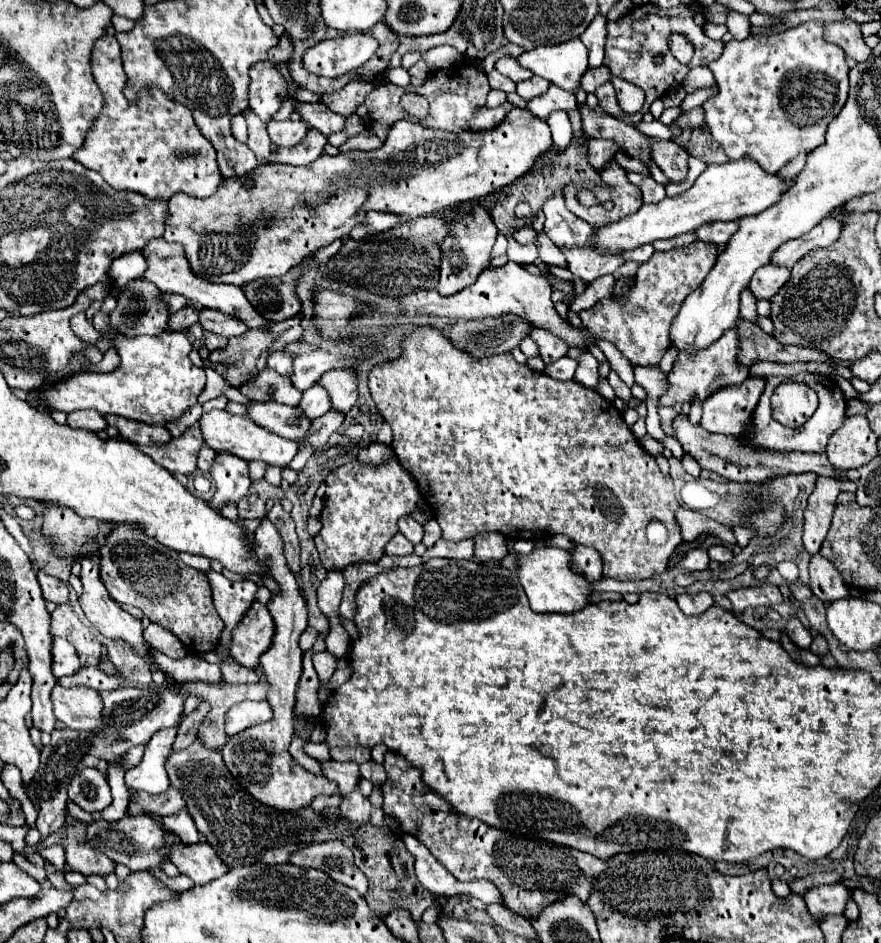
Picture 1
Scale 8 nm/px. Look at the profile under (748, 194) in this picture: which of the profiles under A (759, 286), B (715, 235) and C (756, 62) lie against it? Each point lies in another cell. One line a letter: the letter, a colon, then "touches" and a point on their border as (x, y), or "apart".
A: apart
B: touches (713, 221)
C: touches (755, 162)

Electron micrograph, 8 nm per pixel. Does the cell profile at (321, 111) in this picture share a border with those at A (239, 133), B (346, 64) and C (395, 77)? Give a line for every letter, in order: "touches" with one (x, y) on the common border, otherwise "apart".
A: apart
B: apart
C: apart

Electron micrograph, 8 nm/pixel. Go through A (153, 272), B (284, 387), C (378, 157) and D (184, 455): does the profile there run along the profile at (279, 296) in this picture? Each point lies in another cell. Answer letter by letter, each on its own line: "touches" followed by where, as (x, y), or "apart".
A: touches (253, 305)
B: apart
C: touches (270, 276)
D: apart

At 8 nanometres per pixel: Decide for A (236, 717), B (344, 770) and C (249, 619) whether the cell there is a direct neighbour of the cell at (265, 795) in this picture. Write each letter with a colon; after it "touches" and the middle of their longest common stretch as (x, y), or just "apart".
A: touches (259, 723)
B: touches (331, 780)
C: touches (273, 635)

